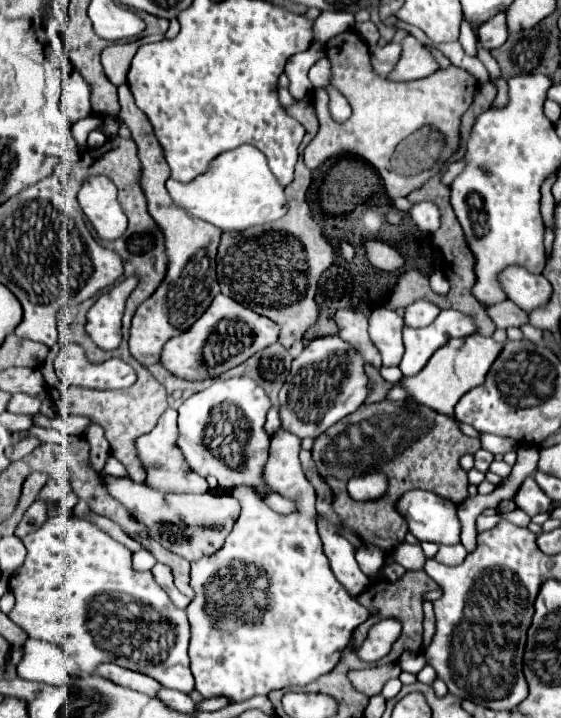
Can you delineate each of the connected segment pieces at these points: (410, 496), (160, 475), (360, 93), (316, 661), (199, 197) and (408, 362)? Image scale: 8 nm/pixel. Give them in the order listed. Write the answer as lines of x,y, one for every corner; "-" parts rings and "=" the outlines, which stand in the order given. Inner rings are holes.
410,490
398,500
396,508
406,518
410,532
420,542
460,542
462,526
456,514
456,504
452,504
450,500
428,490
=
168,408
156,428
146,434
146,436
140,436
136,440
136,448
138,448
138,456
148,472
148,478
146,478
146,484
152,484
152,488
158,488
162,492
194,492
194,494
204,494
208,492
208,484
206,480
196,474
188,462
184,460
184,454
182,450
176,446
176,438
178,438
178,426
176,426
176,410
=
350,30
328,40
326,58
332,64
332,84
342,92
342,96
352,106
352,116
342,124
334,122
328,110
330,98
326,90
314,90
314,106
320,120
320,132
314,136
310,146
306,146
304,164
310,170
314,170
328,158
340,154
356,154
378,170
380,178
384,180
388,198
408,196
410,192
418,190
436,172
436,168
418,176
400,176
390,166
390,156
406,136
410,136
422,126
438,128
446,138
448,150
458,146
460,118
474,100
474,94
478,90
478,80
464,68
448,66
422,80
392,82
384,76
378,76
372,70
368,46
358,38
358,34
=
280,428
272,436
270,460
266,464
266,482
282,496
294,498
300,506
296,514
282,516
266,508
258,500
254,488
234,488
230,496
240,502
240,518
236,520
226,544
214,556
206,556
192,564
190,586
196,598
188,604
190,620
190,670
196,680
196,690
204,698
226,696
230,702
242,702
256,694
268,694
278,688
306,686
316,678
330,674
342,658
352,632
368,618
370,610
352,598
330,570
328,558
322,550
312,514
316,514
316,492
306,480
300,460
300,440
288,430
=
238,146
210,164
210,172
198,176
190,184
182,184
174,178
166,182
172,200
186,208
186,212
216,224
220,230
244,230
256,224
278,220
286,214
288,202
284,186
276,180
266,164
266,156
254,146
=
442,310
438,318
426,328
404,328
404,346
406,354
400,362
404,376
418,374
430,356
444,346
450,338
462,338
478,332
478,326
472,316
458,310

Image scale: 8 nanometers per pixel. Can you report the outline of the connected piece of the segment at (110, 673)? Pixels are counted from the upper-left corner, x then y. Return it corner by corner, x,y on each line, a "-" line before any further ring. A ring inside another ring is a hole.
100,664
96,674
106,676
108,680
114,680
116,684
122,684
126,688
132,688
132,690
152,697
156,696
161,688
161,684
153,678
140,674
140,672
134,672
134,670
128,670
128,668
122,668
118,664

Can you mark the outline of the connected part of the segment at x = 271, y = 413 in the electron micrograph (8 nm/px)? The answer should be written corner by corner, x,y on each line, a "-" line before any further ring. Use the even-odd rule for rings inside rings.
272,406
272,408
268,410
266,432
268,432
268,434
274,434
278,428
280,428
280,416
278,416
278,408
276,408
276,406

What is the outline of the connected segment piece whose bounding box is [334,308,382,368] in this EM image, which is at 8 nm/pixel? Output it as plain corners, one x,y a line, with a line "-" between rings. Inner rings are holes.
356,308
339,309
334,316
338,328
340,328
340,336
344,336
346,342
354,344
354,348
358,348
358,352
362,352
364,360
376,368
382,366
382,358
378,348
372,344
370,336
368,336
368,318
370,313

